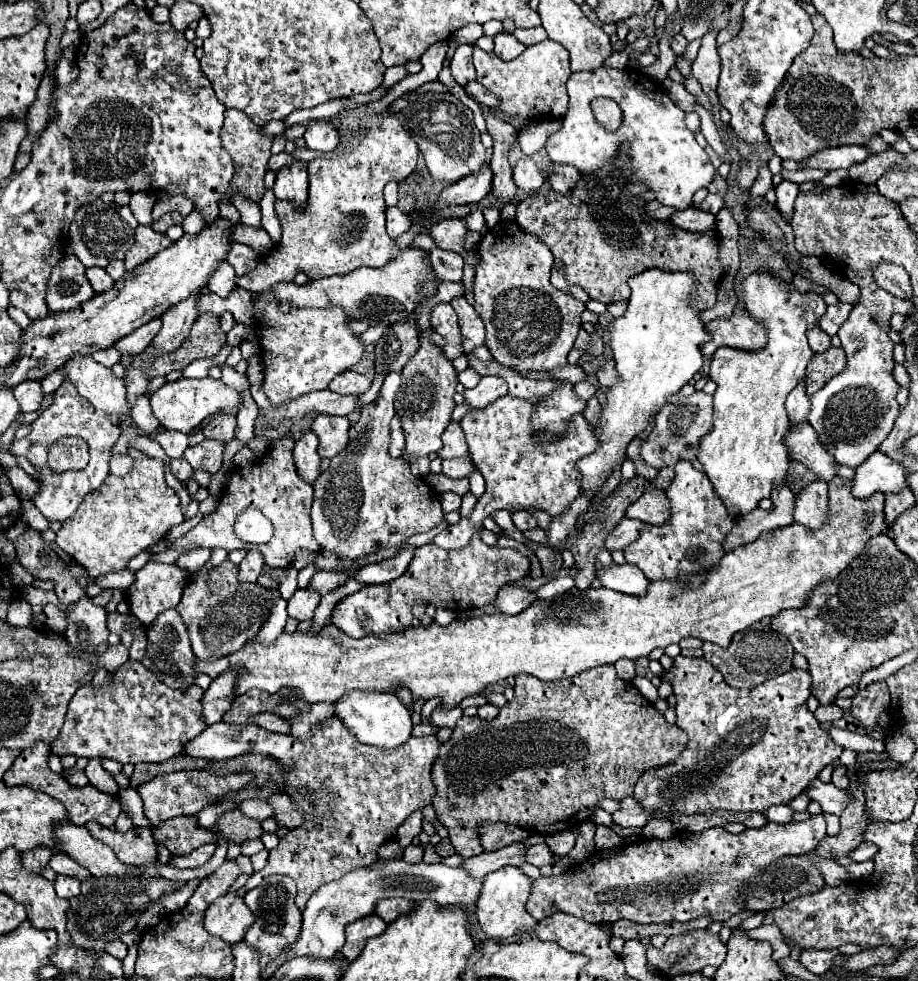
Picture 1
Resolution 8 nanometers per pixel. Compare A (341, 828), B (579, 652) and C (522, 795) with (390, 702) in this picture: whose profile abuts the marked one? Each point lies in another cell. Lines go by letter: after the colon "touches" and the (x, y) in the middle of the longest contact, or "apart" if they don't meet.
A: touches (364, 742)
B: touches (364, 690)
C: apart

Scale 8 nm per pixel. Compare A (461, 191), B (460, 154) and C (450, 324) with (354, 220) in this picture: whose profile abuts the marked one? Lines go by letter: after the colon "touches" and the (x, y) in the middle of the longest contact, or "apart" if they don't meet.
A: apart
B: touches (407, 132)
C: apart

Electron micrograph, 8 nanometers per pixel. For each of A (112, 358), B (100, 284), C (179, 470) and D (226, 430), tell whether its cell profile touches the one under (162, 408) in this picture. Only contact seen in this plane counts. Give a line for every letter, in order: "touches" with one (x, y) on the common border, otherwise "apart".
A: apart
B: apart
C: apart
D: touches (217, 413)

